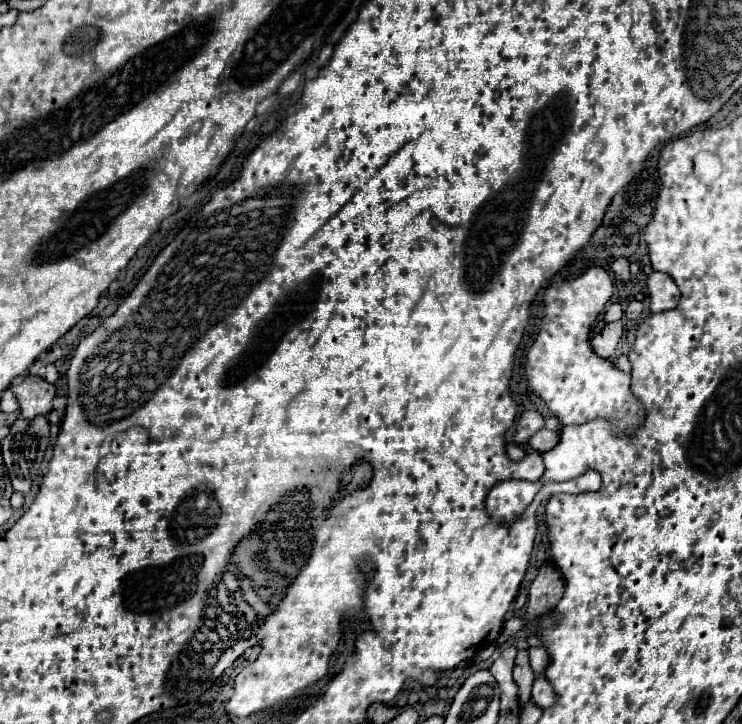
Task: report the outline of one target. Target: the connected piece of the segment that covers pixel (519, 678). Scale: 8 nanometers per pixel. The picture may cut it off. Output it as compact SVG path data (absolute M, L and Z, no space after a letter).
M519 650L515 656L515 666L513 666L513 680L519 686L519 702L525 704L531 700L531 686L535 682L535 672L529 666L529 656L527 650Z

